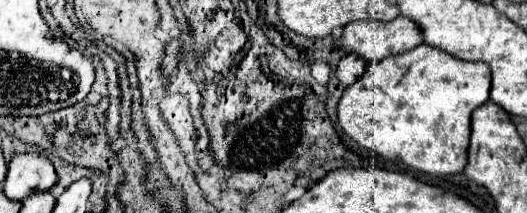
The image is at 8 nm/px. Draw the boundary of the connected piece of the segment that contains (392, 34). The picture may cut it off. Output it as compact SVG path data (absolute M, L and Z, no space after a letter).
M396 17L392 21L354 21L352 25L344 27L340 49L354 53L358 57L364 57L370 65L370 63L382 61L390 55L410 51L410 49L418 47L422 41L424 41L424 37L420 37L420 29L416 29L416 23L408 21L408 17Z

